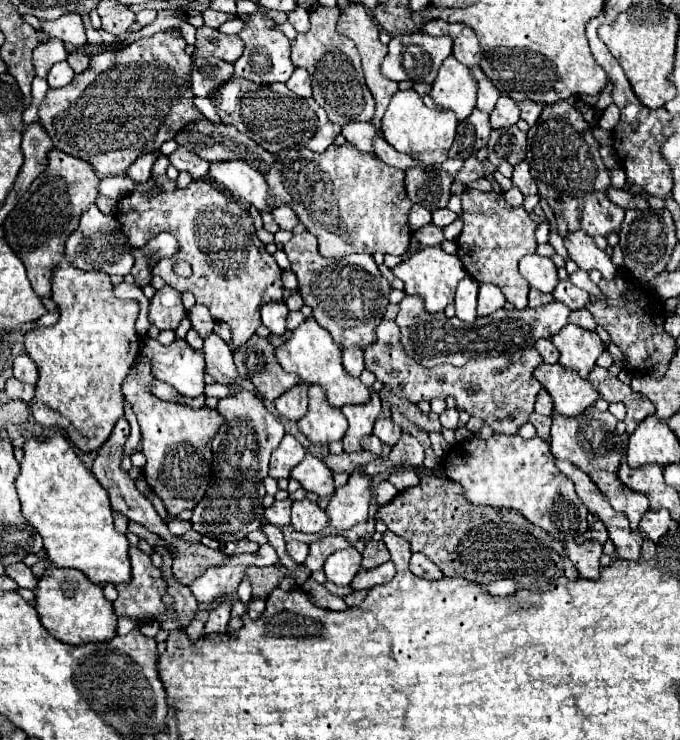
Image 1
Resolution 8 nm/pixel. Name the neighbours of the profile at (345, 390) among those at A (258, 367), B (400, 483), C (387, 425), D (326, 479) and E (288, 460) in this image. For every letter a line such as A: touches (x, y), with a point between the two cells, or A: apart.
A: touches (283, 367)
B: apart
C: apart
D: apart
E: apart

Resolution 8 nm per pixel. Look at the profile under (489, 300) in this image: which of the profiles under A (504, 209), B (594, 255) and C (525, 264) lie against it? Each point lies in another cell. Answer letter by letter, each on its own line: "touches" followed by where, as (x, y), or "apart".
A: touches (498, 287)
B: apart
C: apart

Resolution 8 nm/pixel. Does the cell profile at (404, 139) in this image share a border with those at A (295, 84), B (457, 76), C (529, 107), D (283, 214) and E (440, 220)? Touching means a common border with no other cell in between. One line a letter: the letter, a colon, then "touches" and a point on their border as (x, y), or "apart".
A: apart
B: touches (451, 110)
C: apart
D: apart
E: apart

